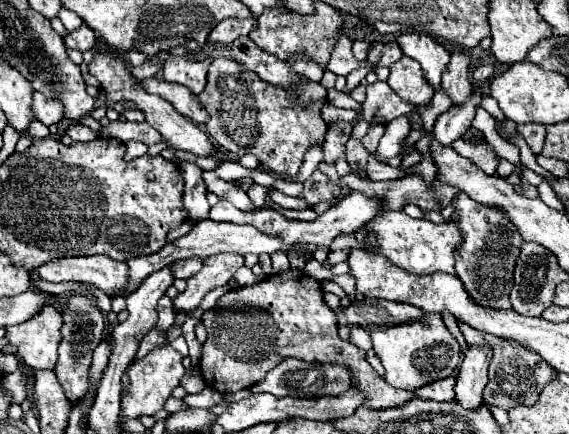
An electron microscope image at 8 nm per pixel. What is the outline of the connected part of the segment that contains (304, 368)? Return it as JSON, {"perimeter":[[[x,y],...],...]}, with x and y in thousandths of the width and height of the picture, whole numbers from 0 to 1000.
{"perimeter":[[[497,827],[483,850],[469,859],[469,869],[441,892],[445,906],[480,906],[483,915],[522,915],[522,919],[561,919],[575,910],[606,906],[617,892],[617,864],[606,846],[596,841],[564,841],[564,836],[536,836],[525,827]]]}

